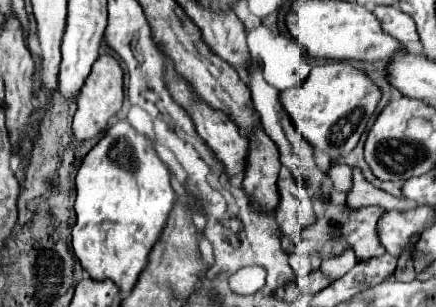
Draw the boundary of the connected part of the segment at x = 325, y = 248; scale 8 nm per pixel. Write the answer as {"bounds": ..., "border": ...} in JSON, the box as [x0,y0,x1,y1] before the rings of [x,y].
{"bounds":[289,204,385,260],"border":[[[323,204],[323,208],[325,208],[325,216],[321,216],[313,226],[309,226],[303,232],[303,242],[299,246],[293,246],[289,252],[299,252],[299,254],[307,254],[307,256],[311,252],[319,252],[321,258],[329,258],[333,254],[343,252],[345,246],[351,246],[359,260],[369,260],[373,256],[385,254],[385,250],[379,244],[377,230],[375,230],[377,220],[385,212],[383,208],[367,206],[367,208],[359,208],[359,210],[347,210],[345,206],[333,206],[333,204]]]}

